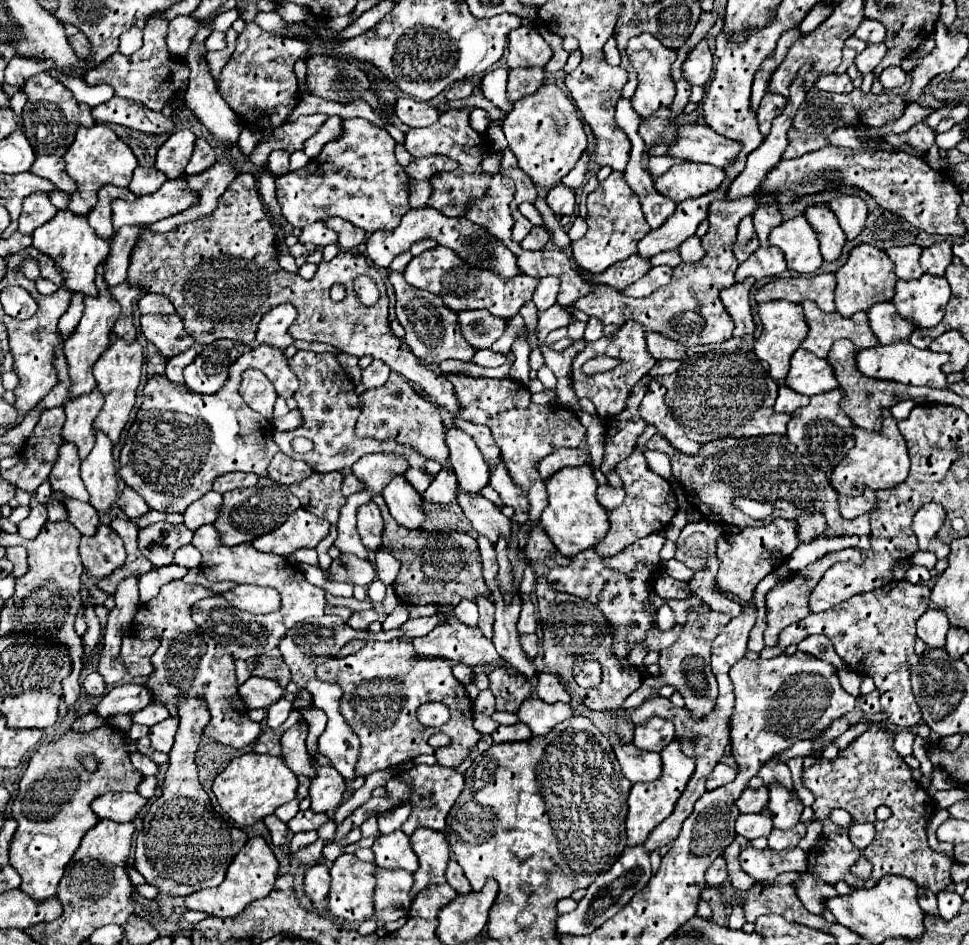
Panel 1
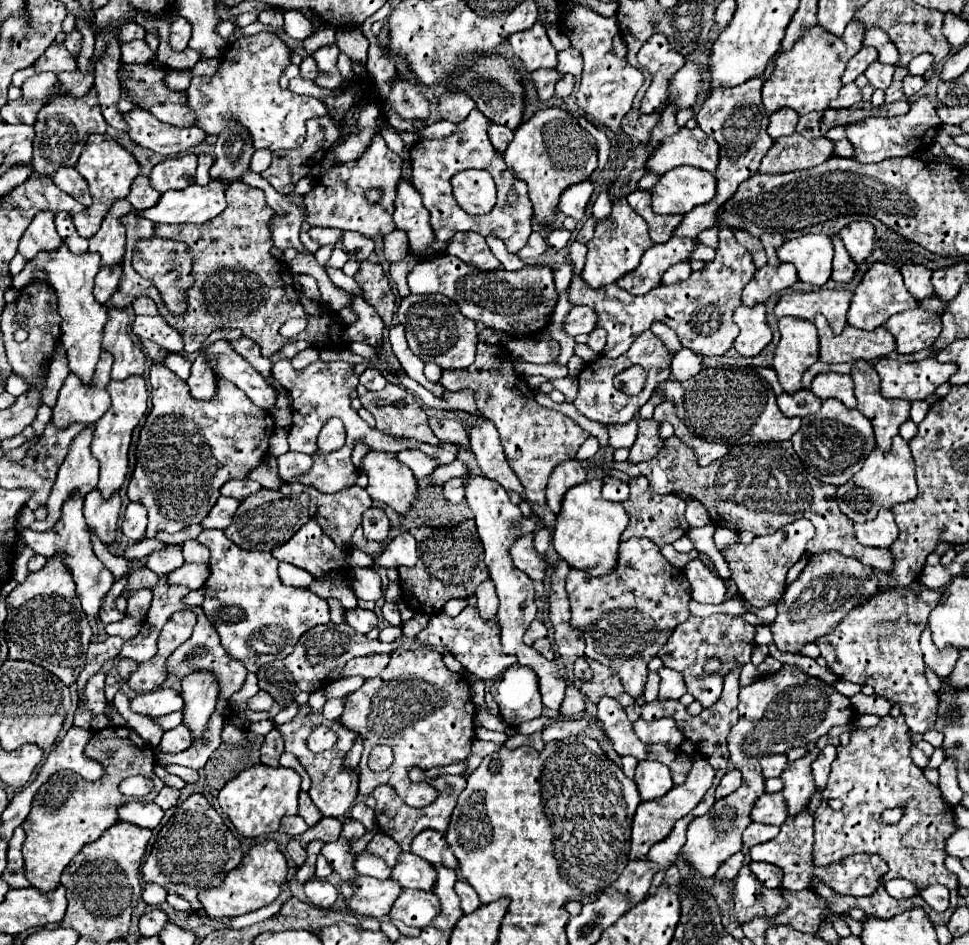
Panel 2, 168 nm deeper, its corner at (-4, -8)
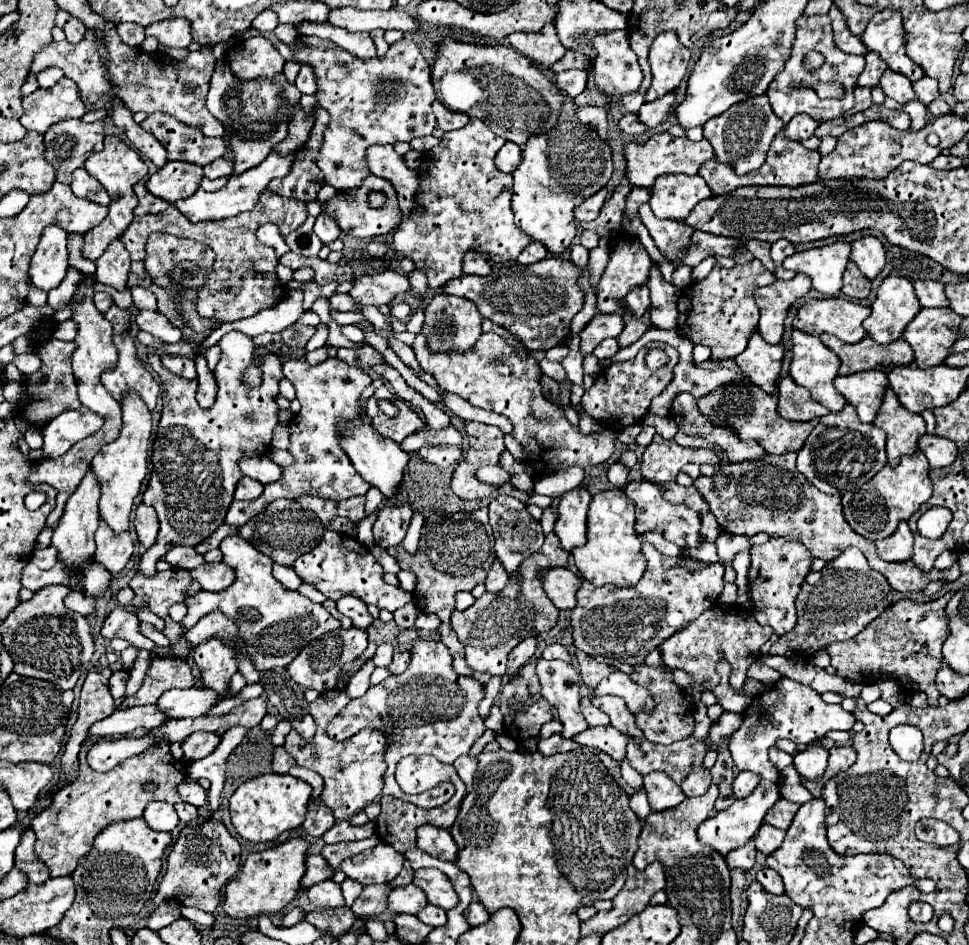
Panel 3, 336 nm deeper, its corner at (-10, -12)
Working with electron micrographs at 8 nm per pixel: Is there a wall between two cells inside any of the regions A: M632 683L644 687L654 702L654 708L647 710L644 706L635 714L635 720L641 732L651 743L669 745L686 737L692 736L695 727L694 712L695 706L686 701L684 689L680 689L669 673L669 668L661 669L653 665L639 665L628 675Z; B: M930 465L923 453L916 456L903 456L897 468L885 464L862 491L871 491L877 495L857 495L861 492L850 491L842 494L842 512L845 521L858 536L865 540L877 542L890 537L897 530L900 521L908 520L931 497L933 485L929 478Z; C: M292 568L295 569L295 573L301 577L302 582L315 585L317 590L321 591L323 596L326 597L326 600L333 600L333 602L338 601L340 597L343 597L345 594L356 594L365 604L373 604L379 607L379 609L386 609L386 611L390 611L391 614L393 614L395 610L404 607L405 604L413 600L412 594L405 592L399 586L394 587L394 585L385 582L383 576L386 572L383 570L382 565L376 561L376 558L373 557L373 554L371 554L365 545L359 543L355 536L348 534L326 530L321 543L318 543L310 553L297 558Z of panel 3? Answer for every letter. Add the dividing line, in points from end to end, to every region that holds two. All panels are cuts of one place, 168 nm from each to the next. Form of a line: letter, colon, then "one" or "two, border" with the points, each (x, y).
A: one
B: one
C: one

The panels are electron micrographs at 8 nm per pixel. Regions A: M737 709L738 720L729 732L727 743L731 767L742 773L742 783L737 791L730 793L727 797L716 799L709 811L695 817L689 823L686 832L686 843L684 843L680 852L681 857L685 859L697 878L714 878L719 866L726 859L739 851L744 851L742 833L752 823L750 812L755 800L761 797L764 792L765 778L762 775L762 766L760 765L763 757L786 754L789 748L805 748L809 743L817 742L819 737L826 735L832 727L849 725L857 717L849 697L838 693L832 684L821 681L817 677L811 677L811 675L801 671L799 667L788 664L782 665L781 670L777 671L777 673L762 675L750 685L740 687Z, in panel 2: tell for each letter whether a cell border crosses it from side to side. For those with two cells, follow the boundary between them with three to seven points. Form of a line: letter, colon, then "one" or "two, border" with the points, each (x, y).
A: one

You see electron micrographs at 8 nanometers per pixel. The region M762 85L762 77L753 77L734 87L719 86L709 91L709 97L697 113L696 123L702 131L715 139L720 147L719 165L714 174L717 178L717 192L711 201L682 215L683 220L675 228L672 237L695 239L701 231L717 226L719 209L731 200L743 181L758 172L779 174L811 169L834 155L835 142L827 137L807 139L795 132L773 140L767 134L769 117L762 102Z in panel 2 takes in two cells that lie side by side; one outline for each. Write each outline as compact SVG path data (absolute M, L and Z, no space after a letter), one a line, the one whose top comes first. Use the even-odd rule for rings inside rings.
M753 77L734 87L719 86L709 91L709 97L697 113L696 123L720 147L719 165L714 174L717 178L717 192L711 201L682 215L683 220L675 228L672 237L695 239L701 231L717 226L719 209L731 200L743 181L758 173L760 162L774 143L767 134L769 117L762 102L762 85L762 77Z
M792 133L774 140L767 155L760 162L759 173L779 174L811 169L834 155L835 142L827 137L807 139Z

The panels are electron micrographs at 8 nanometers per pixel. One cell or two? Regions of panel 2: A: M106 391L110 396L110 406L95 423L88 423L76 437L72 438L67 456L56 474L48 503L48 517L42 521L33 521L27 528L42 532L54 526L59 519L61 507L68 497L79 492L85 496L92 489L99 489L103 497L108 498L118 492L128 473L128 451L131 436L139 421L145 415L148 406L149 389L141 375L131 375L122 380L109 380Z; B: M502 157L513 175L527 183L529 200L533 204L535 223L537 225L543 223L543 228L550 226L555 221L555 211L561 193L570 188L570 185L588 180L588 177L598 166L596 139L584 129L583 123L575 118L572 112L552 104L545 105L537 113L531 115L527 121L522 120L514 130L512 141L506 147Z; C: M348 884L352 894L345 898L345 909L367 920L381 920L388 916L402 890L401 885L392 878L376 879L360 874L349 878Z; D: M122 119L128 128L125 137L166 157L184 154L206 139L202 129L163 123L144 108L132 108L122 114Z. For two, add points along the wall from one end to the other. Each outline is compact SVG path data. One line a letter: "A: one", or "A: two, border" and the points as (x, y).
A: two, border (95, 423), (90, 450), (92, 456), (99, 463), (97, 487)
B: one
C: one
D: one

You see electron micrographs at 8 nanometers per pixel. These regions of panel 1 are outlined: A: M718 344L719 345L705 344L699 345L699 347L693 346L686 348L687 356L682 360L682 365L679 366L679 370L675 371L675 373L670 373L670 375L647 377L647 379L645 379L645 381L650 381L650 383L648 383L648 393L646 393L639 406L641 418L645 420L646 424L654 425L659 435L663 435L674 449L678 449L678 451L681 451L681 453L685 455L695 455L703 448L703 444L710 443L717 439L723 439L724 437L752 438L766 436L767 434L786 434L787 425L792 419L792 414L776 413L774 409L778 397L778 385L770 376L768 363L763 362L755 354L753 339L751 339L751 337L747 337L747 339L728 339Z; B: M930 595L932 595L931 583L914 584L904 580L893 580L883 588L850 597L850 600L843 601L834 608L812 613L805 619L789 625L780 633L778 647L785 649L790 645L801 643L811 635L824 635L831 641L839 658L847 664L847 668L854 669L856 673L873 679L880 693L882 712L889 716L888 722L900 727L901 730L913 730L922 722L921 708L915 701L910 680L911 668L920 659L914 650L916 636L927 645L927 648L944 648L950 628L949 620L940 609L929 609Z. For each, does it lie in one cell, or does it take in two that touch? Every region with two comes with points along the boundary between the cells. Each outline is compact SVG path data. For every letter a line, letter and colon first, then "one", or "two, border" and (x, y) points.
A: two, border (650, 382), (656, 380), (665, 389), (664, 403), (674, 420), (689, 437), (702, 444)
B: two, border (929, 609), (916, 621), (916, 635)

